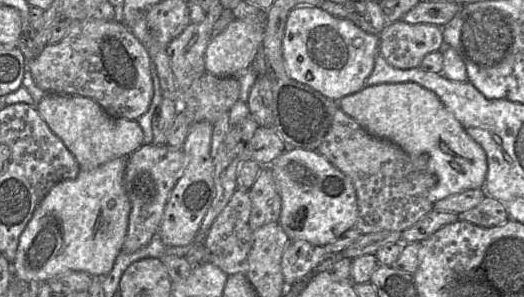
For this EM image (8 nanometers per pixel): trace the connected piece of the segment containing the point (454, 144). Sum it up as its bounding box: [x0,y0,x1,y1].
[338,82,487,204]

